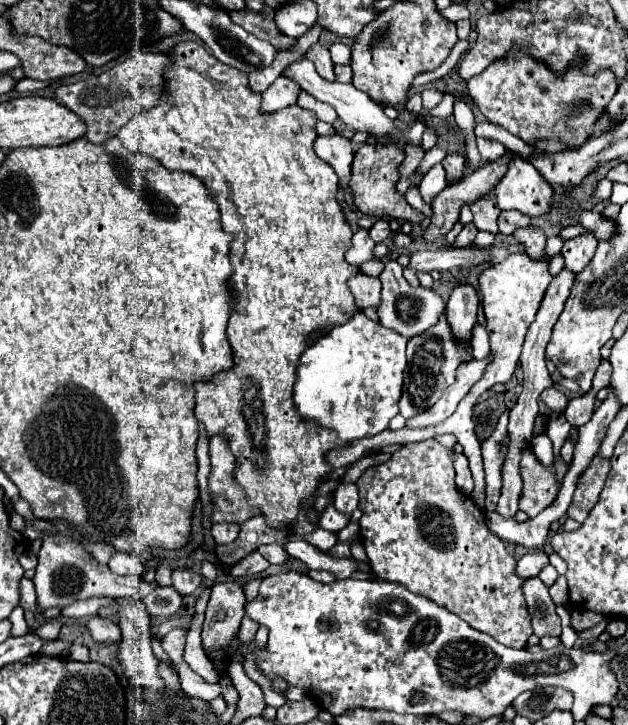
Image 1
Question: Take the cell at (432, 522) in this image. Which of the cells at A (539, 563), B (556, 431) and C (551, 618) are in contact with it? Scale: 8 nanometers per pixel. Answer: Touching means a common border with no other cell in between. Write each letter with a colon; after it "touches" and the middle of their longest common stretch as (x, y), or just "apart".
A: touches (517, 573)
B: apart
C: touches (527, 607)

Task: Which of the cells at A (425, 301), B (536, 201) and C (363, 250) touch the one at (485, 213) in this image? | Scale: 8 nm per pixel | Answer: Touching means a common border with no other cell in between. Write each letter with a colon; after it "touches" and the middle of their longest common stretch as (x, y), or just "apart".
A: apart
B: touches (493, 203)
C: apart

